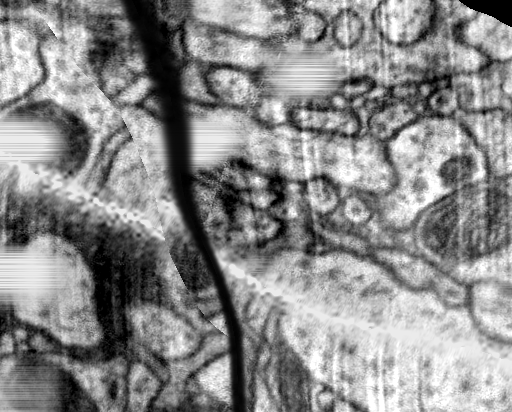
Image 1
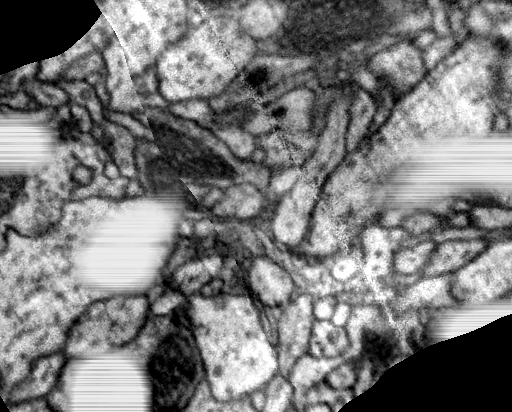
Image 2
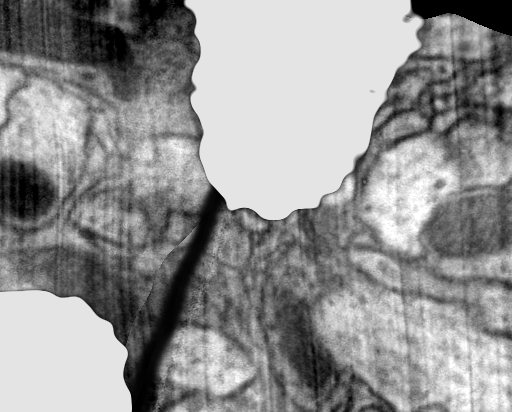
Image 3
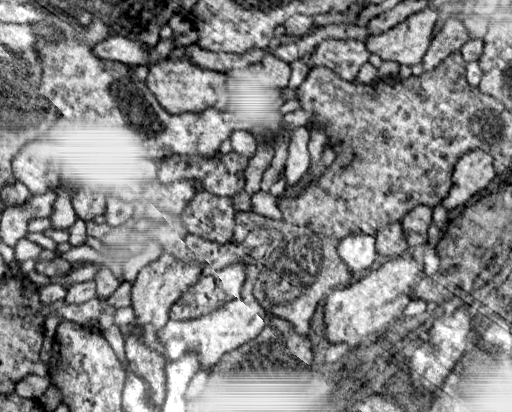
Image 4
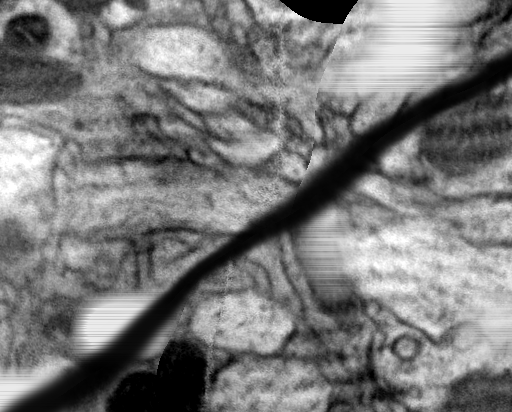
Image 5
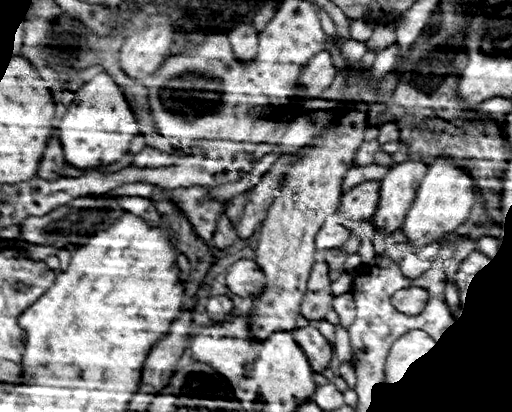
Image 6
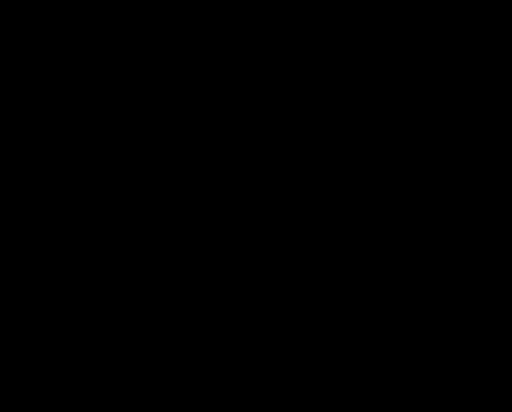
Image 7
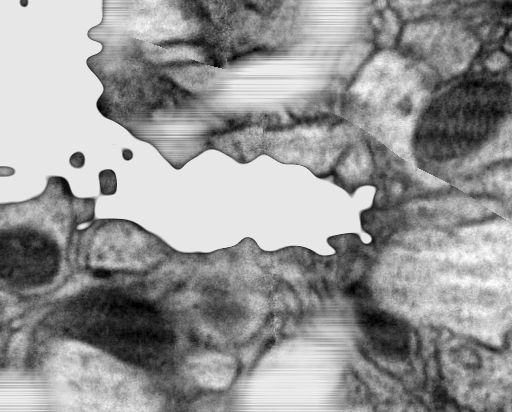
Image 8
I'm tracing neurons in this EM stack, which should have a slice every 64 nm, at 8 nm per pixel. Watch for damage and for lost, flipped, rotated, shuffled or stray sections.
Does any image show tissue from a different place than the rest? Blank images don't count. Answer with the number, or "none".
4

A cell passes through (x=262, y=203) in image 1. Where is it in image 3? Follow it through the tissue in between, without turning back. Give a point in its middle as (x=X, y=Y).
(x=254, y=223)

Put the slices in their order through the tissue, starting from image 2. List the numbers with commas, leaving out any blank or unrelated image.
2, 5, 3, 8, 6, 1

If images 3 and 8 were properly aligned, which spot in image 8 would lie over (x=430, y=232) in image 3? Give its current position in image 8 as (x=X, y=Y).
(x=419, y=144)

